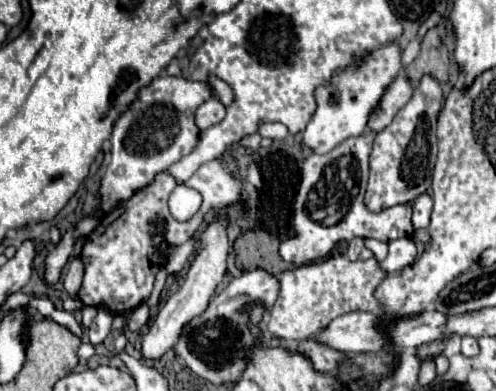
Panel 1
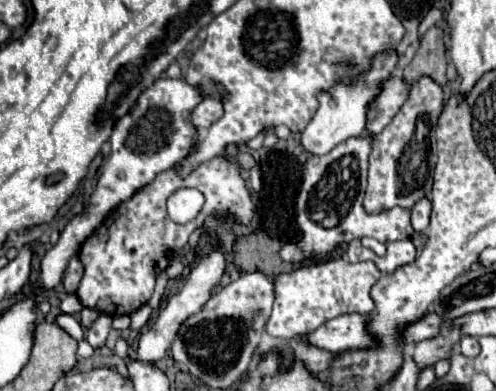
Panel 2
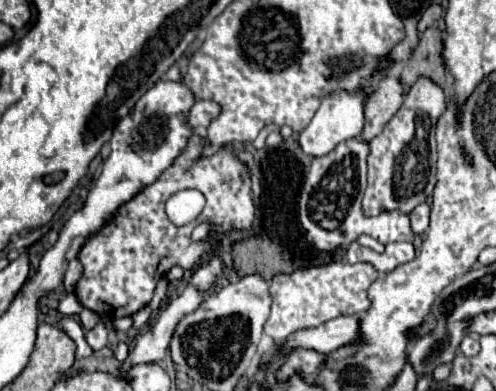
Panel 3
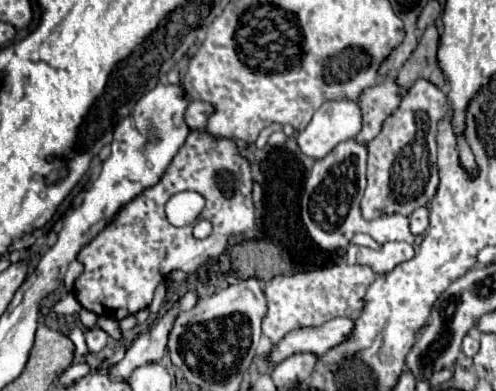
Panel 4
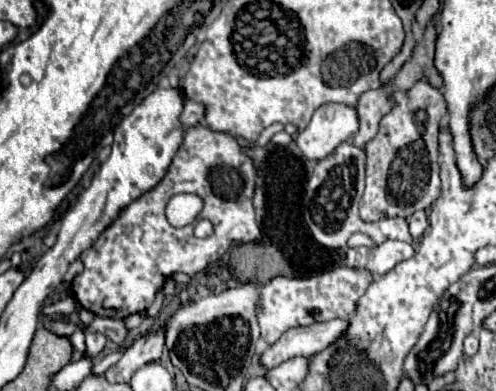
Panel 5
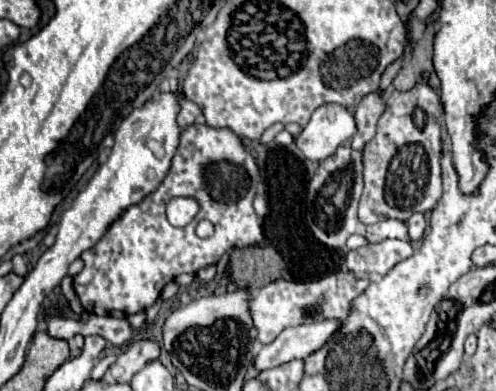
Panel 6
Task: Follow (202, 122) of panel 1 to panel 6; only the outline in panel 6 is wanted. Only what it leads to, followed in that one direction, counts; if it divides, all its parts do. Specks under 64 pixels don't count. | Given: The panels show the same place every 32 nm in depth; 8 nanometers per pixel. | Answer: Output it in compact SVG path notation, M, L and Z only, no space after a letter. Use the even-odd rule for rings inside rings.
M178 98L178 104L180 104L180 112L178 112L178 116L176 116L176 122L178 122L180 128L186 128L188 124L194 124L196 120L202 118L200 108L196 108L196 104L192 104L190 100Z

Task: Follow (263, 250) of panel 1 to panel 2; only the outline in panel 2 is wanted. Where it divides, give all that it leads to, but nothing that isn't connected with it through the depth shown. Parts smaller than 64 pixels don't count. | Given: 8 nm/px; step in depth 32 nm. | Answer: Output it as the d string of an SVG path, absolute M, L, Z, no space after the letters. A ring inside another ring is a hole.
M254 232L234 242L234 266L242 274L262 272L268 278L282 272L292 272L294 266L282 262L278 252L280 252L278 240L272 240L266 232Z

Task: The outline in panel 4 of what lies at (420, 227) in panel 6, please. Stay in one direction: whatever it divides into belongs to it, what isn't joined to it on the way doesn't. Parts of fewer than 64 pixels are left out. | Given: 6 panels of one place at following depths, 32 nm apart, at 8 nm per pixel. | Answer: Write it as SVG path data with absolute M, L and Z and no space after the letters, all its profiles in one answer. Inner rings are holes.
M418 208L416 212L412 212L408 220L410 220L410 232L414 236L424 234L424 230L428 228L428 208Z

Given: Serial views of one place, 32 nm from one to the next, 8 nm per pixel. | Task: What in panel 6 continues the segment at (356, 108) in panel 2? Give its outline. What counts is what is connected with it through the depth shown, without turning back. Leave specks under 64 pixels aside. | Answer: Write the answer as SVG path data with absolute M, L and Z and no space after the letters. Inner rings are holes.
M322 104L314 110L310 122L296 138L300 152L312 160L322 162L336 152L338 146L356 134L354 116L340 104Z

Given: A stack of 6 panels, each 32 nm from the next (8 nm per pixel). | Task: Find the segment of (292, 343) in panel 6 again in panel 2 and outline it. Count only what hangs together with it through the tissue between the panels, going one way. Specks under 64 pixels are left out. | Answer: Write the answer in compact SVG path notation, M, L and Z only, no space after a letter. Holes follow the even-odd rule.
M362 314L338 316L336 320L322 324L314 332L304 334L300 338L300 342L316 346L320 350L328 350L328 352L370 348L374 344L374 340L368 336L364 324L366 324L366 316L362 316Z

